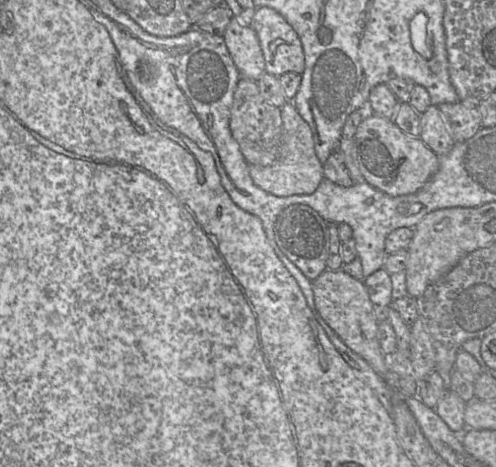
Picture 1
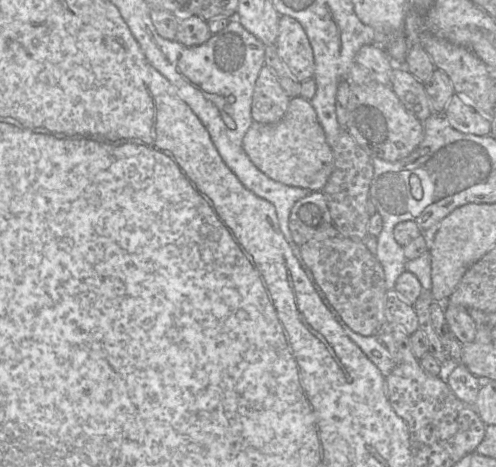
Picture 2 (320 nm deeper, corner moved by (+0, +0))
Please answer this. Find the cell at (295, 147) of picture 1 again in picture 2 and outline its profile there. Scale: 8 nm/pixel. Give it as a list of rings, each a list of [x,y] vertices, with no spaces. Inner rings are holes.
[[[301,96],[290,99],[288,110],[280,121],[273,124],[253,122],[243,138],[242,146],[260,171],[288,186],[321,191],[333,172],[333,150],[327,143],[311,102]]]

